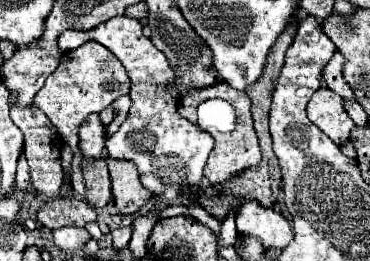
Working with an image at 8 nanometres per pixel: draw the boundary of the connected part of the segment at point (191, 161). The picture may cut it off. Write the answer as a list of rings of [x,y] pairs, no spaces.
[[[113,17],[89,31],[67,29],[61,33],[61,39],[57,39],[57,45],[61,51],[69,51],[91,39],[105,45],[123,63],[131,79],[129,97],[133,105],[117,133],[107,139],[107,153],[115,159],[131,159],[137,165],[141,185],[159,199],[159,215],[165,207],[171,207],[185,195],[201,191],[199,183],[203,179],[209,151],[213,149],[213,137],[179,115],[177,109],[181,91],[175,85],[177,75],[171,69],[167,57],[151,43],[151,39],[143,35],[141,23],[137,19]]]

